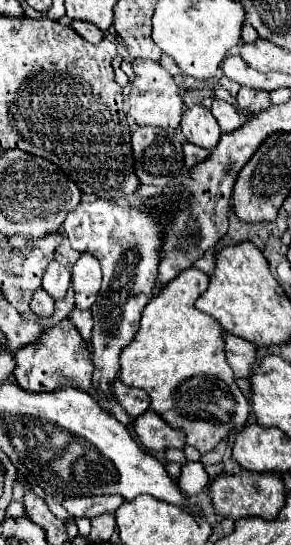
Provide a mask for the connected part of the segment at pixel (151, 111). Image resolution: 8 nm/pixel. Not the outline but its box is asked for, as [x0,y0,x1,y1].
[129,59,183,129]

